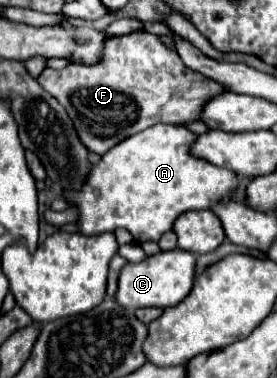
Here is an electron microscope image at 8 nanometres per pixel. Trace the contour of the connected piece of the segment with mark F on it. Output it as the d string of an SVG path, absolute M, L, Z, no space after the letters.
M143 30L127 34L127 36L119 36L119 38L107 38L105 50L103 50L103 62L93 68L85 68L77 64L69 64L63 70L45 68L37 80L67 110L83 146L87 146L87 150L99 156L103 156L107 150L111 150L125 138L153 124L185 124L185 122L199 120L203 104L215 94L225 92L221 84L189 70L181 62L177 52L167 50L167 46L161 44L157 36L147 34Z

